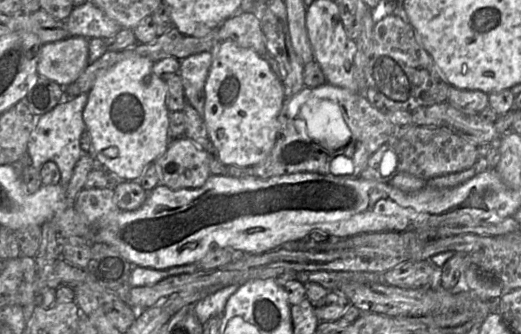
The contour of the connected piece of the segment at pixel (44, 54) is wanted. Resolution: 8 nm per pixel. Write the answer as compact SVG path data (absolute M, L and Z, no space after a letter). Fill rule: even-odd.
M84 36L44 44L40 50L37 71L66 87L79 78L89 65L89 39Z

